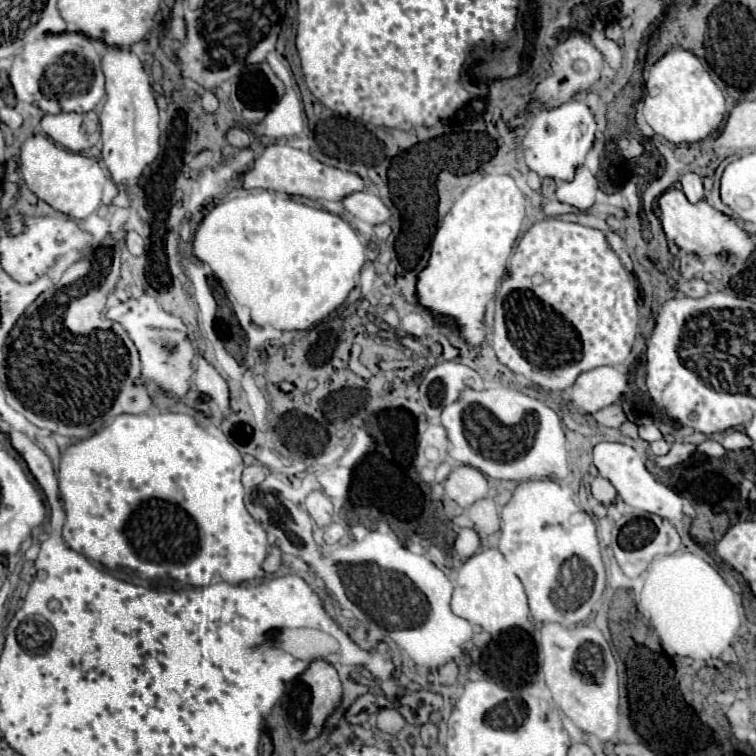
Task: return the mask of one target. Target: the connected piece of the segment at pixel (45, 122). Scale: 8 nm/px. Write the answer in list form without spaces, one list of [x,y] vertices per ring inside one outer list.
[[[61,112],[55,116],[45,114],[41,120],[41,128],[49,138],[73,152],[85,152],[97,146],[101,138],[99,118],[95,112]]]

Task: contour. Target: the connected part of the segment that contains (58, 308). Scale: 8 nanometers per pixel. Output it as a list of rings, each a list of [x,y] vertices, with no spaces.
[[[111,236],[93,244],[83,260],[75,262],[55,286],[45,290],[9,332],[3,376],[7,400],[31,424],[67,438],[87,438],[101,430],[101,424],[107,426],[109,420],[119,414],[143,414],[151,408],[153,400],[147,394],[147,386],[135,386],[135,378],[139,376],[139,354],[135,344],[119,324],[103,318],[105,298],[119,278],[119,266],[121,244]]]

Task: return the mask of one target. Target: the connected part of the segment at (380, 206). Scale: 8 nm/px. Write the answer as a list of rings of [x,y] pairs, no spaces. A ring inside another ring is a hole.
[[[353,192],[351,196],[345,196],[343,206],[349,214],[353,214],[355,218],[375,226],[381,222],[387,222],[391,212],[385,208],[385,204],[371,192]]]

